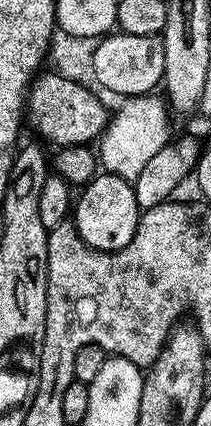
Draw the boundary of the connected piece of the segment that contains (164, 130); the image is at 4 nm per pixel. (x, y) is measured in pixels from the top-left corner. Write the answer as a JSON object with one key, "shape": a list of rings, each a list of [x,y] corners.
{"shape":[[[155,93],[128,96],[121,102],[124,103],[114,110],[108,119],[108,127],[98,139],[98,162],[107,173],[133,180],[149,163],[150,158],[169,143],[170,111],[165,99]]]}

